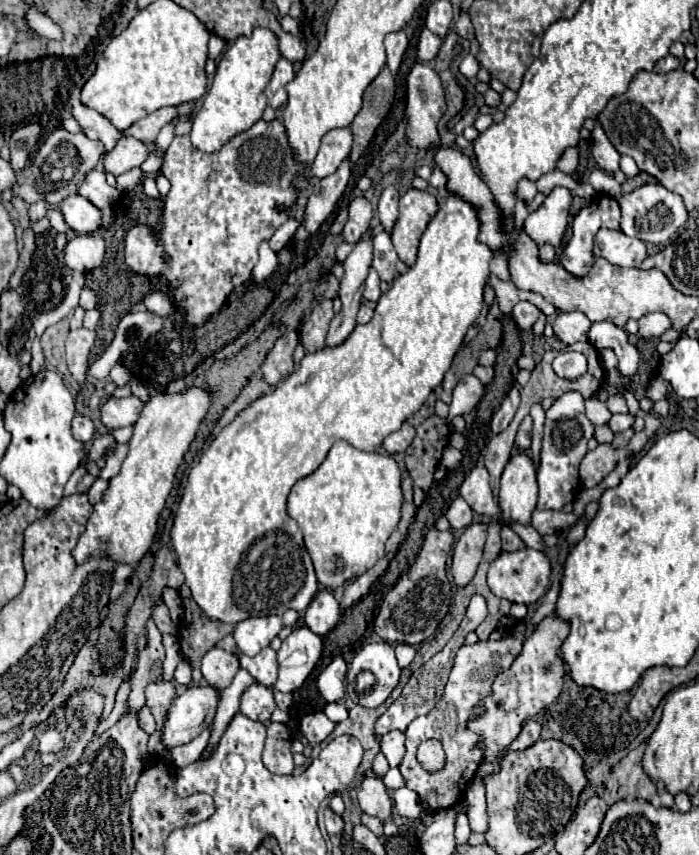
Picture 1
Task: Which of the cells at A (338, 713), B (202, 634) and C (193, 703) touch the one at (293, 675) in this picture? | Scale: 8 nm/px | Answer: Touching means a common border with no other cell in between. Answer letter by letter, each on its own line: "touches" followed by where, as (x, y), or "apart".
A: apart
B: apart
C: apart

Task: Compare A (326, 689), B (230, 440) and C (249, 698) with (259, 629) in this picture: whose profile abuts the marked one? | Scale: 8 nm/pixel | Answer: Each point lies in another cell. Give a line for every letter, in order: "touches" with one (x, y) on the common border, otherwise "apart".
A: apart
B: touches (258, 616)
C: apart

